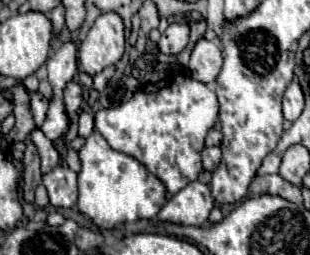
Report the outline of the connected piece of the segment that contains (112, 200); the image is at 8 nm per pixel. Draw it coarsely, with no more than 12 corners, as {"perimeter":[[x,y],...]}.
{"perimeter":[[93,131],[77,209],[95,225],[153,219],[163,183]]}

